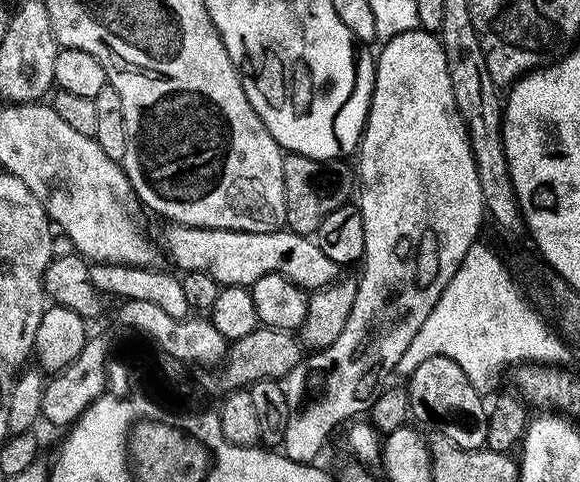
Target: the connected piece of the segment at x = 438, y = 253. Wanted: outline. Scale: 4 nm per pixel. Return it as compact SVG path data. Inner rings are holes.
M417 29L398 33L393 39L387 40L384 47L375 56L376 61L376 83L372 87L372 104L368 106L368 122L364 124L364 134L358 148L360 155L360 171L358 167L358 206L362 213L362 221L366 225L366 249L362 260L364 272L358 275L356 285L356 296L354 306L350 309L349 320L342 329L341 336L334 344L324 347L318 352L307 354L300 363L286 375L282 381L283 392L286 393L287 401L287 423L286 434L281 443L283 454L295 463L313 464L316 457L321 453L330 433L336 425L362 413L367 414L373 405L379 391L388 381L388 375L395 372L398 361L406 351L410 342L417 336L426 318L434 309L438 297L446 289L446 285L454 277L458 265L462 265L462 257L466 257L466 249L470 249L472 243L477 242L480 226L486 223L486 212L484 209L484 198L482 197L482 185L478 185L478 169L474 161L474 153L470 149L468 130L460 116L458 105L454 101L454 89L450 85L450 73L446 65L446 53L442 49L439 38L431 31Z

